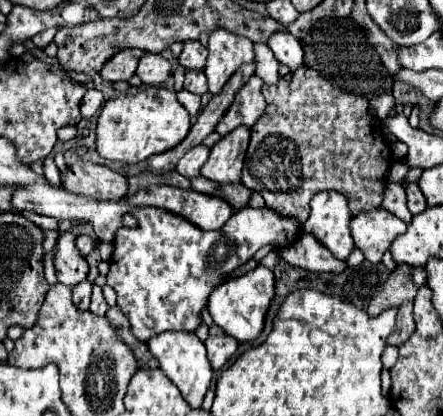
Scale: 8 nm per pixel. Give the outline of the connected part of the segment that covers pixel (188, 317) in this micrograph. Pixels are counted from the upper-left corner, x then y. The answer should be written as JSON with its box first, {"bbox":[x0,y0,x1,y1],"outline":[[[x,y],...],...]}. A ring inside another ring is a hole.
{"bbox":[106,206,300,342],"outline":[[[246,206],[238,214],[232,214],[222,230],[214,232],[196,230],[196,226],[190,226],[190,222],[184,218],[174,218],[174,214],[166,214],[162,210],[134,210],[132,216],[138,220],[138,228],[120,228],[116,232],[106,282],[116,290],[118,308],[128,318],[132,334],[140,342],[148,342],[150,338],[168,330],[196,332],[196,328],[202,324],[202,310],[208,306],[208,296],[218,284],[222,284],[238,266],[246,264],[262,246],[274,244],[276,248],[284,248],[290,246],[290,242],[296,242],[300,236],[300,226],[294,222],[294,218],[278,218],[278,214],[268,208],[256,210]]]}

